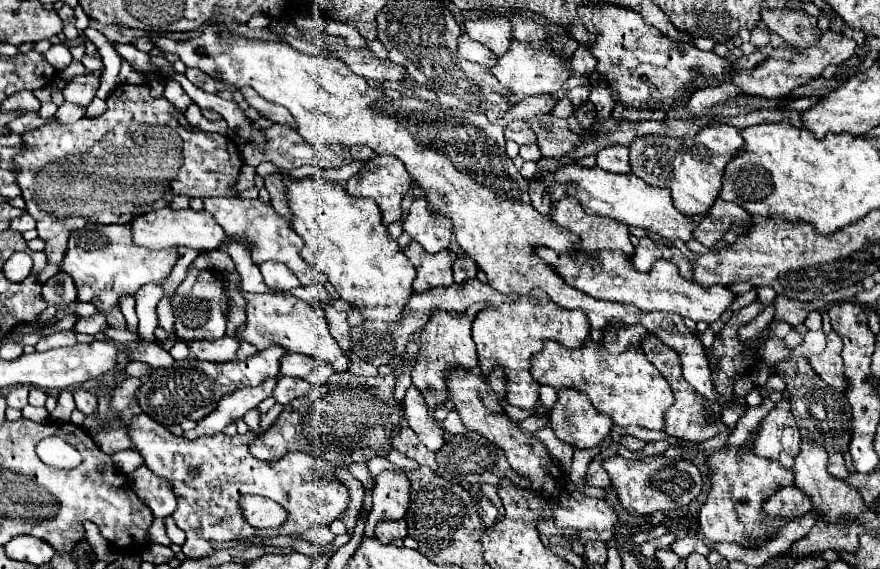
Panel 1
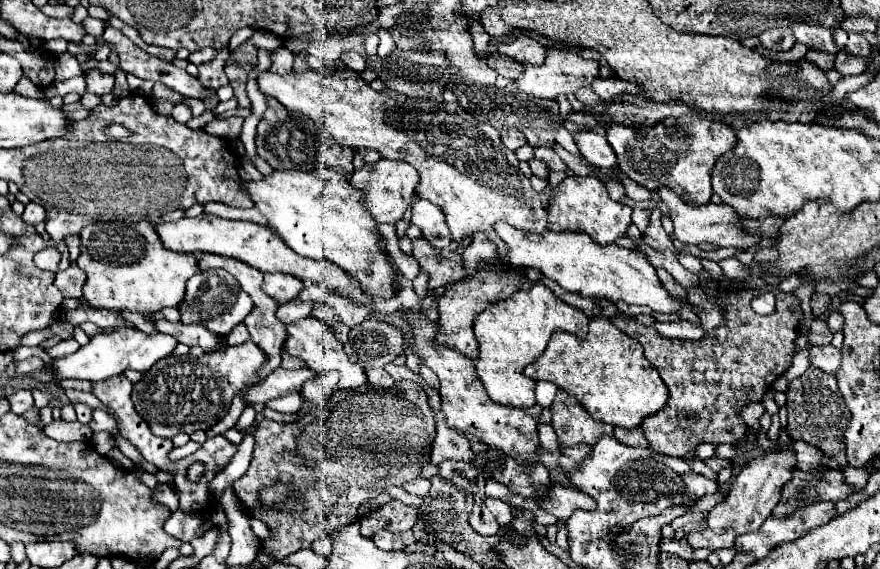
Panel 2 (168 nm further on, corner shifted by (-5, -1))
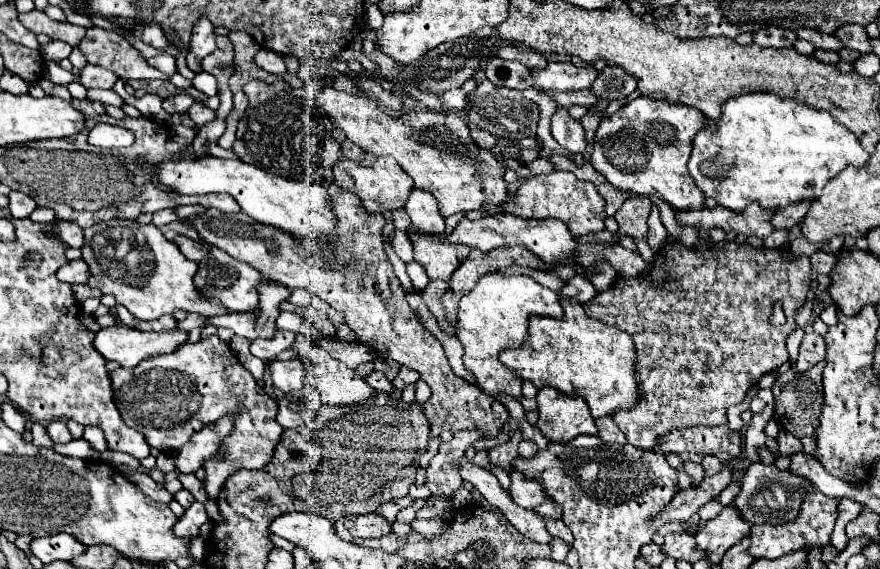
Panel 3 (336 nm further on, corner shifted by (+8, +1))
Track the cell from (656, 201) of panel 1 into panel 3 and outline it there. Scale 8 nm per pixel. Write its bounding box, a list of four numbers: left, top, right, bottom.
[677,203,775,239]

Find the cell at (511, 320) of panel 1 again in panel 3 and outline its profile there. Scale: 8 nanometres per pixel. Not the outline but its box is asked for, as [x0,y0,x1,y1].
[455,273,563,397]

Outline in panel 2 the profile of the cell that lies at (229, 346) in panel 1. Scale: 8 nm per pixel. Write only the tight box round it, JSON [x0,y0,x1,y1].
[156,319,224,353]

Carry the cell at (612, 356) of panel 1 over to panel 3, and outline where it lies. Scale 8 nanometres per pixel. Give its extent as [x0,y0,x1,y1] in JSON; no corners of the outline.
[499,297,637,419]

